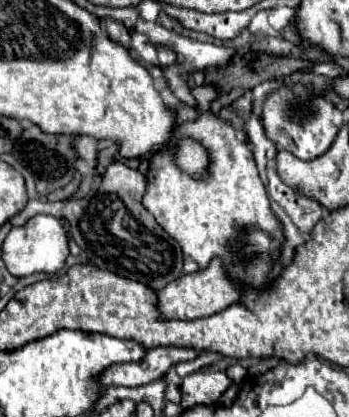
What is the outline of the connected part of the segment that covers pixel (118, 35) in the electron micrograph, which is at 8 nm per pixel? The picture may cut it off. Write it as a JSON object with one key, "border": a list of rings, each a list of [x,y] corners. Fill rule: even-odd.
{"border":[[[103,20],[103,28],[105,28],[105,32],[107,32],[107,36],[113,40],[113,42],[117,42],[117,44],[121,44],[123,48],[131,48],[131,44],[129,44],[129,32],[125,32],[125,28],[121,28],[121,24],[113,24],[113,20]]]}

